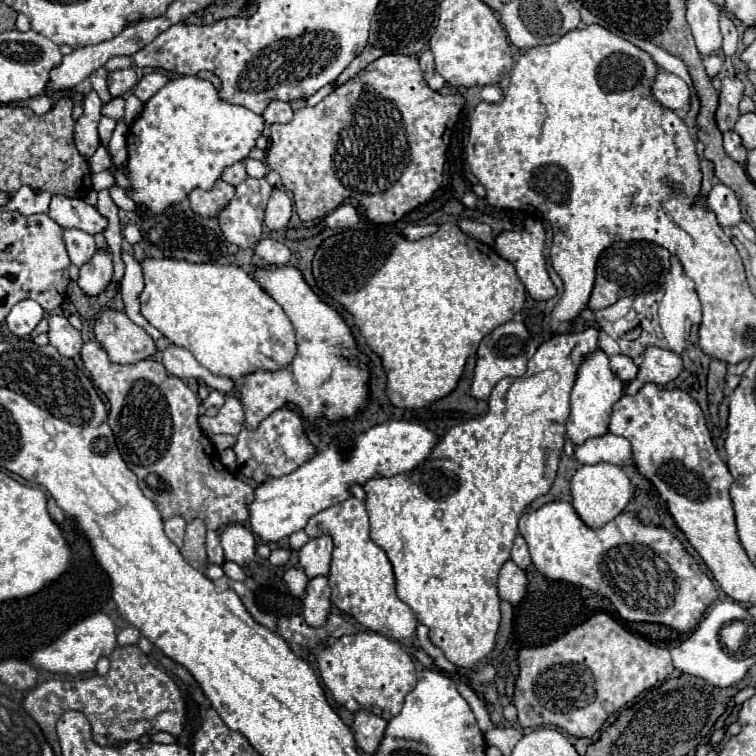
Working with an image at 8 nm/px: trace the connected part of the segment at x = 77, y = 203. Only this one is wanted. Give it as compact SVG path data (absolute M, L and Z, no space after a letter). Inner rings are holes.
M52 197L48 217L52 217L64 229L80 229L90 235L102 233L108 225L108 219L98 213L98 209L82 199Z

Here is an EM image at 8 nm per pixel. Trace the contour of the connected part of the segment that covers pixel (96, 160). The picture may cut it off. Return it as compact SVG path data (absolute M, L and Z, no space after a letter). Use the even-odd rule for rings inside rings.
M100 143L100 147L96 149L96 153L88 159L88 163L90 163L90 167L98 167L100 171L112 165L112 159L110 159L110 155L108 155L108 151L106 151L106 147L104 147L102 143Z

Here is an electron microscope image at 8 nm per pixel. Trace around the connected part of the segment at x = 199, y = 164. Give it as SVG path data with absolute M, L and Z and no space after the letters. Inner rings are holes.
M192 75L170 79L144 103L128 129L126 169L132 189L126 189L126 195L146 209L142 217L150 217L186 199L192 189L208 191L226 167L248 157L262 129L264 117L220 99L210 81Z

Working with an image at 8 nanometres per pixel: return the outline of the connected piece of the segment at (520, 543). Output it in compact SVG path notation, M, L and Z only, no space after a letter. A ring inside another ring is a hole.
M516 535L514 539L514 547L512 547L512 561L520 567L526 569L530 565L530 553L528 553L528 545L524 541L522 535Z

